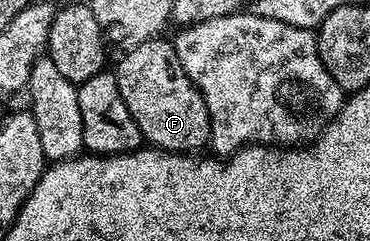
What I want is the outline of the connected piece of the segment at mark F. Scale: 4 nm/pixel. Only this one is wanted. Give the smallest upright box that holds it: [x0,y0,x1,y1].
[116,36,210,152]

